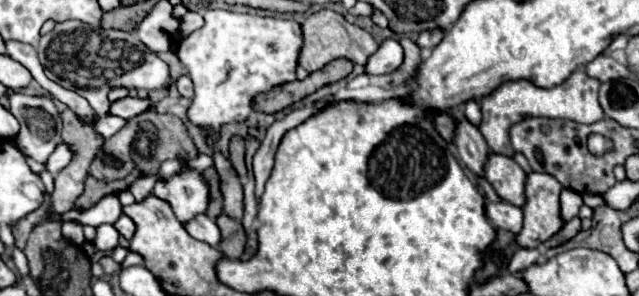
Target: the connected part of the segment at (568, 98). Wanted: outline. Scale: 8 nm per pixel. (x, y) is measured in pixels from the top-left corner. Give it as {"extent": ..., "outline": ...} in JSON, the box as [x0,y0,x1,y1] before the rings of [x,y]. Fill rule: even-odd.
{"extent":[480,68,604,156],"outline":[[[584,68],[574,70],[562,84],[554,88],[538,88],[532,82],[518,80],[518,82],[504,82],[498,90],[490,96],[480,100],[482,108],[482,124],[480,132],[486,138],[488,146],[496,154],[514,156],[514,148],[510,146],[510,126],[528,118],[528,116],[542,116],[542,118],[568,118],[577,123],[595,123],[604,118],[604,112],[599,103],[599,88],[601,82],[588,76]]]}

